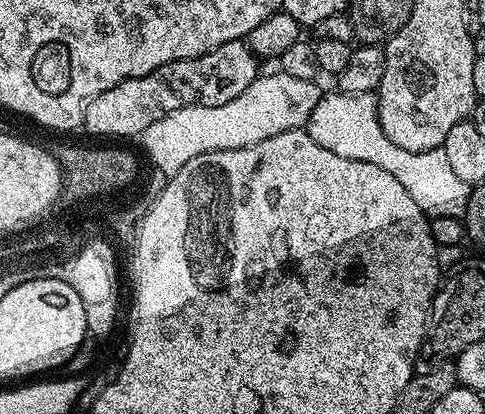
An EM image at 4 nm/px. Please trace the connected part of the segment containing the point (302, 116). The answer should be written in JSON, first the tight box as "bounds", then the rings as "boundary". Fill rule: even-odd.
{"bounds":[139,71,323,175],"boundary":[[[282,71],[269,73],[266,77],[259,75],[251,87],[247,87],[243,95],[235,95],[231,103],[219,103],[219,107],[192,105],[171,111],[171,115],[151,123],[151,127],[141,133],[139,144],[159,172],[172,175],[187,167],[195,155],[251,147],[263,143],[263,139],[271,139],[271,135],[304,128],[323,95],[323,89],[318,85],[316,80],[298,79]]]}

